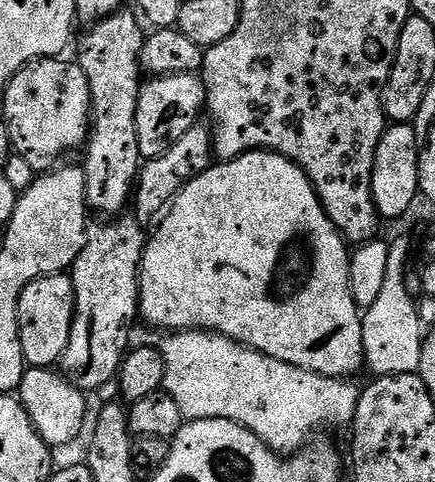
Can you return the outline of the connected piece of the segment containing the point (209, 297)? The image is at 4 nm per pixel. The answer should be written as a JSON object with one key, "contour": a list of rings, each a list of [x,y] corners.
{"contour":[[[249,150],[238,158],[212,164],[204,173],[197,174],[183,190],[178,191],[174,201],[161,215],[157,226],[158,231],[151,233],[146,239],[142,266],[138,269],[138,312],[143,323],[146,321],[161,332],[208,330],[223,334],[225,338],[233,338],[240,345],[251,346],[253,350],[272,356],[284,364],[292,364],[296,368],[311,370],[329,378],[350,380],[355,377],[353,374],[358,369],[366,366],[362,319],[360,308],[354,302],[354,287],[350,276],[351,251],[336,224],[332,224],[332,220],[324,212],[309,176],[295,162],[282,154],[273,154],[271,150]]]}

